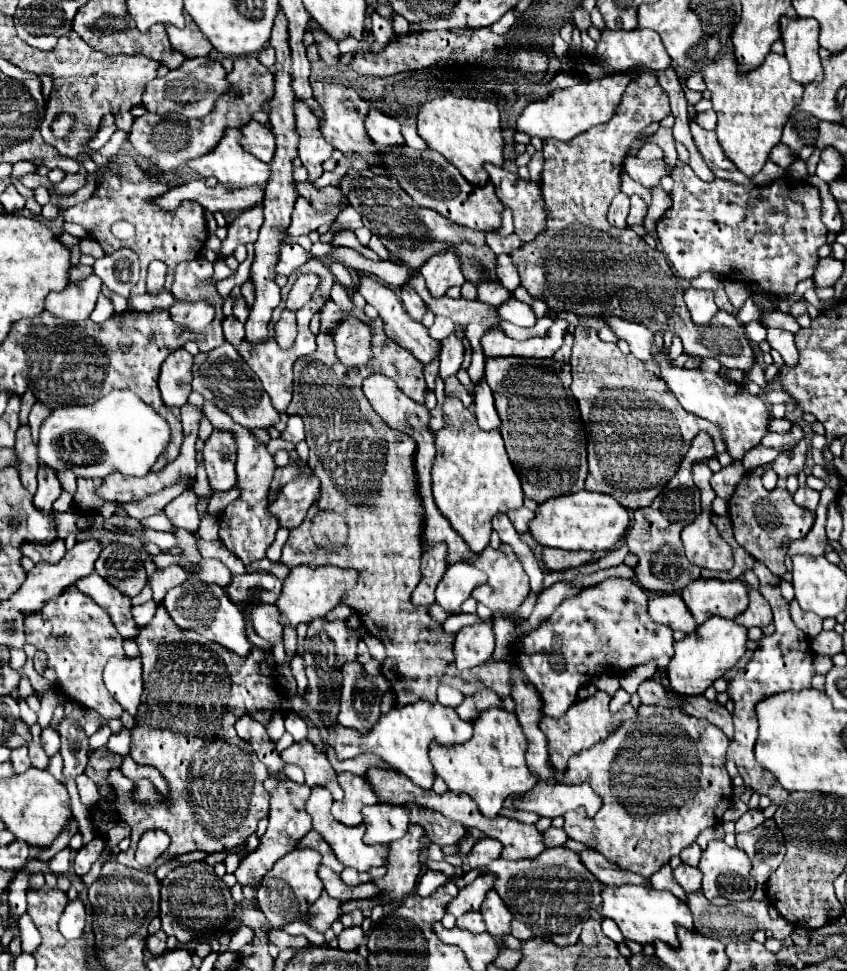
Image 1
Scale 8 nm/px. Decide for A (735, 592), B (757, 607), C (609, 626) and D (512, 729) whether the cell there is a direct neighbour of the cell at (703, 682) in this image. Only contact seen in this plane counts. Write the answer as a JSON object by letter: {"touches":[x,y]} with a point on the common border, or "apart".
{"A":{"touches":[718,616]},"B":{"touches":[740,624]},"C":{"touches":[671,658]},"D":"apart"}

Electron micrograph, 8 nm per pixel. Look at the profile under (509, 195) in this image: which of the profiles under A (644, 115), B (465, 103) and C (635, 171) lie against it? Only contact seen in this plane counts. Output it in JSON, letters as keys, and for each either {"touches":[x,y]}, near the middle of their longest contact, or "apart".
{"A":{"touches":[544,212]},"B":{"touches":[492,164]},"C":"apart"}

